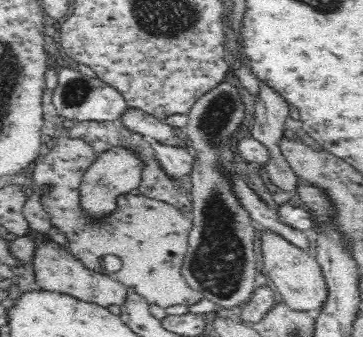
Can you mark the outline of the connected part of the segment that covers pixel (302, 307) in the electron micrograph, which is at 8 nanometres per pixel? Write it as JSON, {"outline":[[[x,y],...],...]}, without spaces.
{"outline":[[[276,234],[262,236],[262,252],[264,252],[264,266],[266,266],[264,272],[272,278],[276,292],[282,296],[282,306],[298,314],[320,316],[322,310],[326,310],[328,306],[330,288],[320,262],[314,258],[314,252],[300,250]]]}

